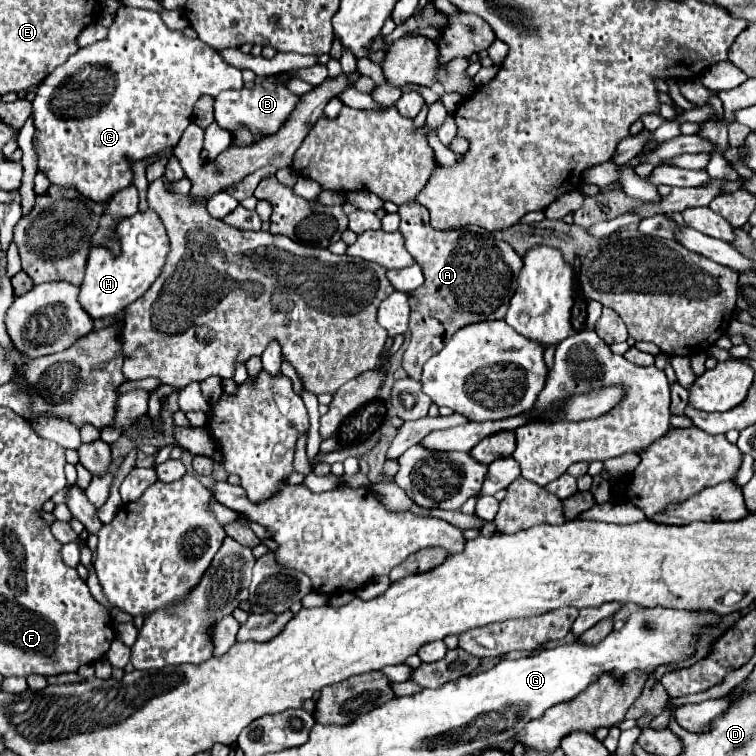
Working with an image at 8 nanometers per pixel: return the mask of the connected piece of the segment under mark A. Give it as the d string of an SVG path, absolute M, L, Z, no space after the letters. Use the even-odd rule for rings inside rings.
M417 202L411 204L401 204L399 206L399 232L405 238L405 248L413 256L413 260L421 266L425 282L421 288L409 292L409 306L411 306L411 344L405 350L403 356L403 368L409 374L409 378L419 380L421 378L421 366L425 364L427 358L431 358L447 340L463 326L483 322L483 320L503 320L505 312L509 308L509 300L515 294L517 288L517 276L523 268L521 258L513 248L501 240L495 240L493 234L489 234L483 228L477 226L467 226L461 230L449 230L449 232L437 232L429 224L429 212Z

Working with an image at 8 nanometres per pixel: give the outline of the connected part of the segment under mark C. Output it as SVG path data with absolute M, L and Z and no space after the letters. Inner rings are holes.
M119 8L105 40L69 56L69 60L55 68L37 88L35 100L31 102L37 170L43 172L51 184L75 188L93 202L107 202L121 188L133 184L131 166L135 162L175 148L187 124L191 124L193 106L201 96L217 96L223 90L241 88L241 70L227 64L211 46L197 38L187 38L181 30L169 30L153 10Z

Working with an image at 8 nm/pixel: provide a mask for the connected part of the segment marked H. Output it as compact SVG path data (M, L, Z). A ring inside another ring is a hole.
M147 210L145 214L137 212L135 216L121 220L115 232L123 246L119 256L111 256L107 248L93 248L87 258L87 274L81 284L79 304L93 320L115 316L131 302L141 298L159 276L169 252L169 236L163 228L163 222L153 210Z

